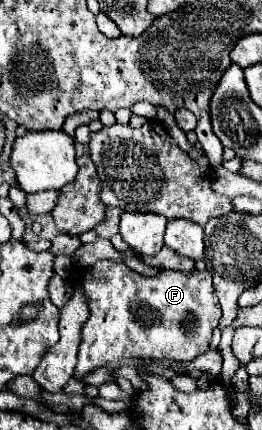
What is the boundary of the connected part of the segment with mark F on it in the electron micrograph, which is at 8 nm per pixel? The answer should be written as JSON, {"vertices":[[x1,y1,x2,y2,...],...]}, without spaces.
{"vertices":[[102,259,92,267,80,267,76,285,84,291,90,309,74,369,78,381,122,357,192,361,208,351,212,331,222,317,208,271,162,271,158,277,144,277,124,263]]}

